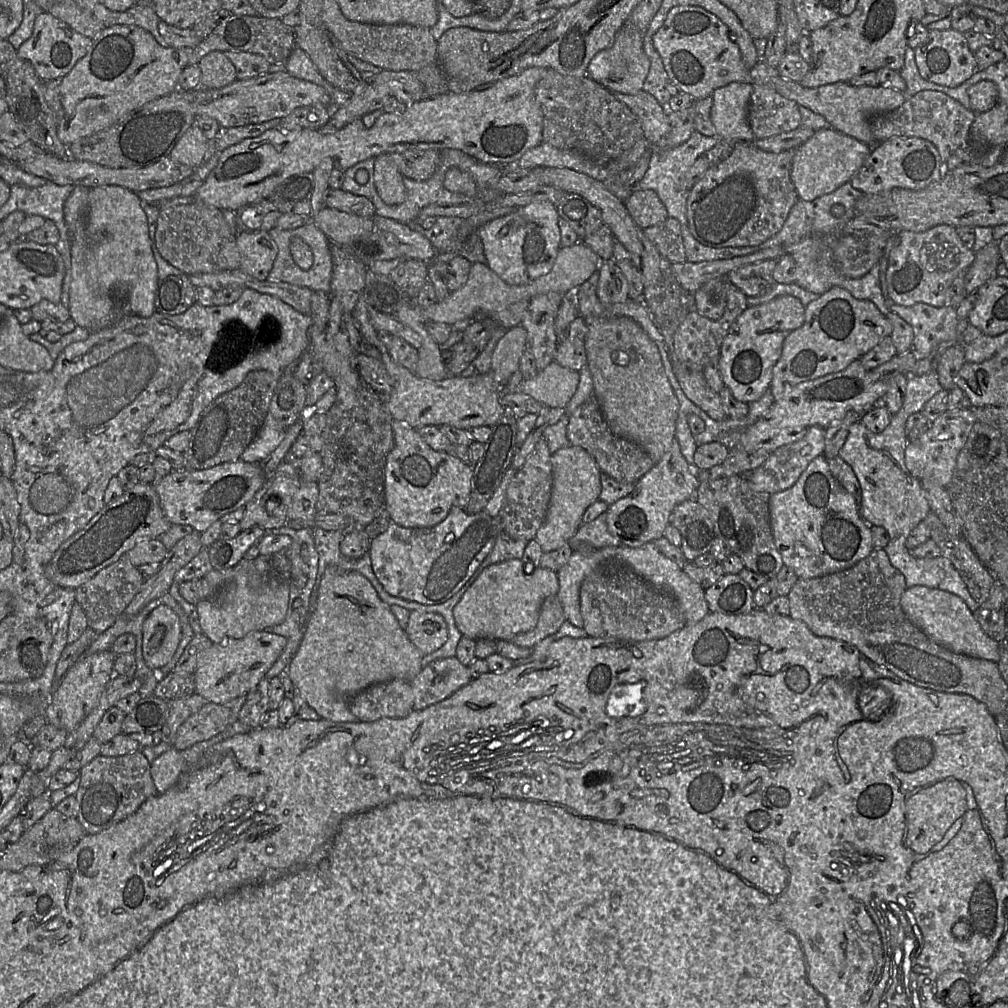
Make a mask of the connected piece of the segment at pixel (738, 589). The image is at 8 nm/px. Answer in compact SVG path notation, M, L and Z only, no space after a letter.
M724 574L705 590L705 600L710 612L745 614L754 609L753 593L738 574Z

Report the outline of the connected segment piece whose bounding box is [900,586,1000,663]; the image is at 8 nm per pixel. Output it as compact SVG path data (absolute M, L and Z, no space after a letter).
M914 586L903 592L900 606L907 619L935 643L958 654L998 663L1000 643L984 633L960 597L935 588Z

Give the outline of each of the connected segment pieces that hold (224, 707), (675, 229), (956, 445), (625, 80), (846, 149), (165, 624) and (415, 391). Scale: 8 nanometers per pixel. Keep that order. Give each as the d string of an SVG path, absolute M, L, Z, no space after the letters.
M240 696L224 704L206 703L180 725L173 747L183 751L197 742L220 734L228 725L238 720L245 702L246 696Z
M668 217L664 222L643 229L643 232L656 246L662 257L671 263L686 261L681 227L678 220Z
M973 408L946 411L918 438L908 441L905 448L905 465L911 475L922 480L932 480L946 488L956 468L957 456L965 445L973 425L977 422Z
M625 23L617 32L613 45L599 51L591 59L587 68L588 76L610 92L638 93L643 88L650 67L650 60L643 47L644 35L633 25Z
M833 128L819 129L795 149L791 179L801 200L814 200L849 182L869 156L869 146Z
M161 604L146 617L142 631L144 660L149 668L159 670L171 660L178 647L180 619L170 607Z
M361 295L351 315L358 323L364 339L380 352L380 361L384 364L393 381L393 393L389 401L384 404L392 419L398 420L413 429L423 426L440 427L448 425L468 430L479 426L491 427L505 414L505 409L499 402L502 387L491 371L470 377L453 375L441 381L422 379L393 361L387 346L379 340L378 332L371 324L369 304L363 295Z

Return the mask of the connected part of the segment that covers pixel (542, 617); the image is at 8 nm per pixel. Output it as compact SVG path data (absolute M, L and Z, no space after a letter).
M557 594L549 596L541 605L536 626L516 635L510 641L521 647L533 648L547 636L556 633L564 621L565 615Z

